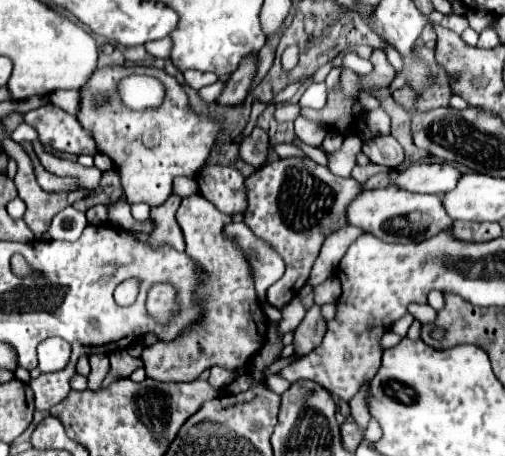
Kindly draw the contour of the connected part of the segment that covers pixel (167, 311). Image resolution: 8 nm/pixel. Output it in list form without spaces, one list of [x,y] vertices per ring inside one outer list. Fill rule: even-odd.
[[[155,285],[147,297],[147,311],[159,321],[167,323],[171,319],[171,311],[175,309],[175,289],[171,285]]]

